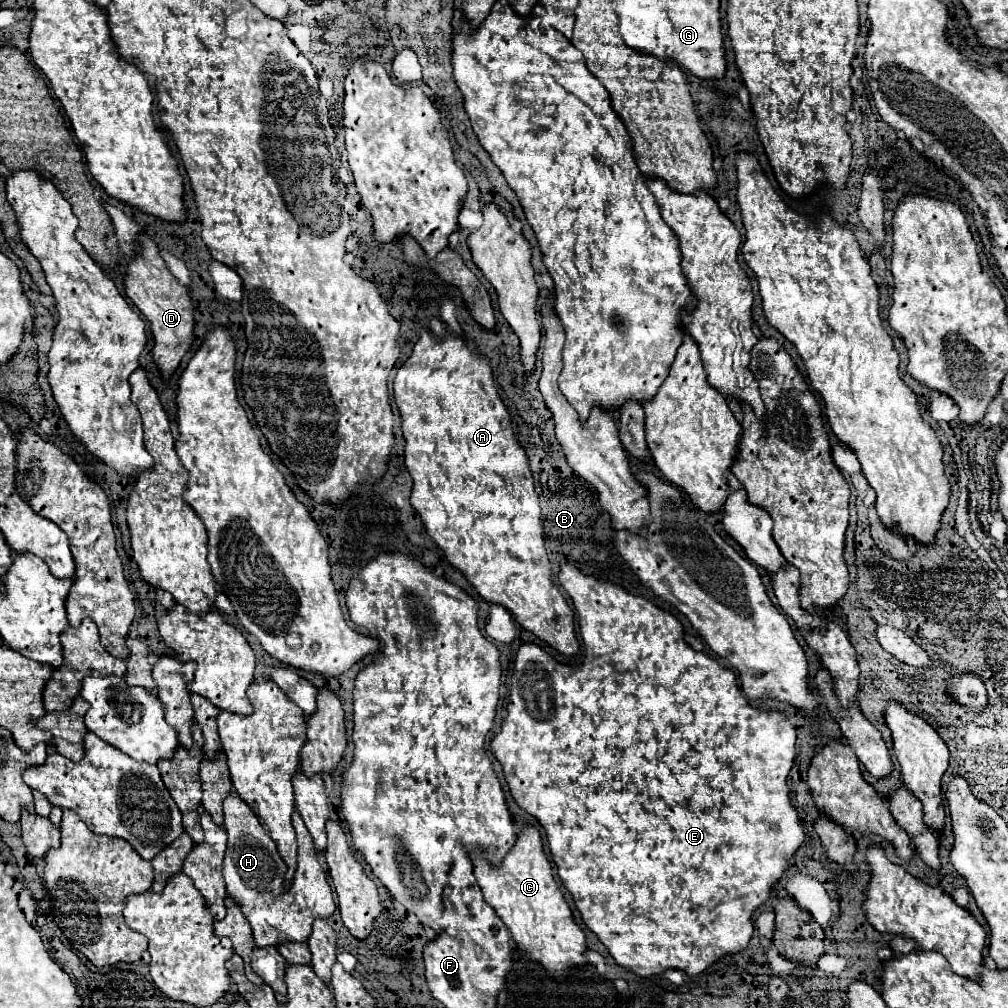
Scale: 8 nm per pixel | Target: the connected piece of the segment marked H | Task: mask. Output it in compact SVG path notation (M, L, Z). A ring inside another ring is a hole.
M230 793L224 799L224 829L228 833L228 847L222 875L230 897L242 905L242 913L252 927L256 945L268 947L278 945L280 941L306 941L312 931L312 921L316 917L330 917L336 903L328 885L326 869L322 867L322 859L316 849L312 849L312 837L304 825L304 819L300 819L300 811L296 809L298 867L290 887L284 885L288 865L282 861L276 843L268 837L268 831L262 827L256 813L252 813L250 805L238 793Z

